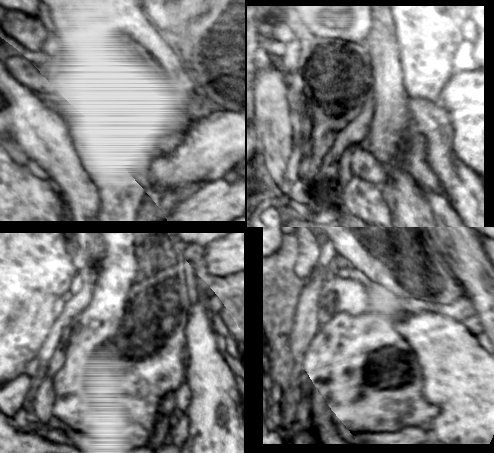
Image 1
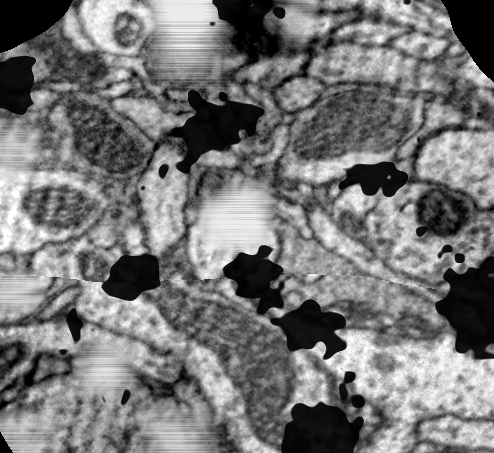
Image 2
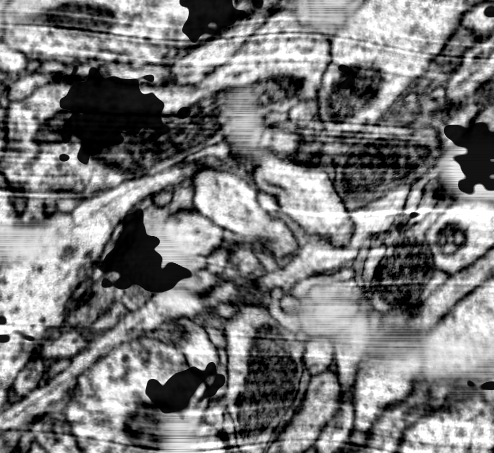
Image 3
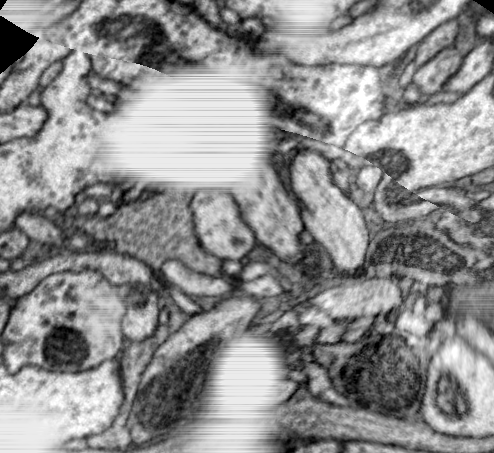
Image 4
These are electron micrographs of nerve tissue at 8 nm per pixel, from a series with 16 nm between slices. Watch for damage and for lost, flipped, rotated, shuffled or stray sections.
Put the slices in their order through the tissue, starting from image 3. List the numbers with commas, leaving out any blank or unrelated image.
3, 2, 1, 4

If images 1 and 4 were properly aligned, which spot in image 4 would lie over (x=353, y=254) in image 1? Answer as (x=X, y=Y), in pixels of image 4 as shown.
(x=185, y=335)

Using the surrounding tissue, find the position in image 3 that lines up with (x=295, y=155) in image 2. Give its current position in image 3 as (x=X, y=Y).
(x=264, y=324)

